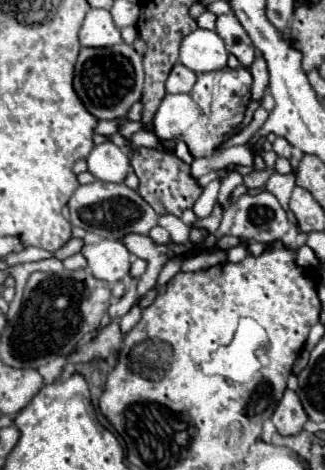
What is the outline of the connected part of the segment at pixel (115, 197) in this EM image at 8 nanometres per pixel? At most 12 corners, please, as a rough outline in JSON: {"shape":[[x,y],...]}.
{"shape":[[123,183],[71,195],[69,221],[105,239],[147,235],[157,213]]}

